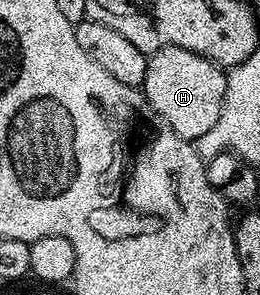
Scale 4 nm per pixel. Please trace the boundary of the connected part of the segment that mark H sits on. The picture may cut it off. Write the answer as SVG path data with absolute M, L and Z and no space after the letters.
M170 45L148 56L141 92L151 110L177 136L194 143L221 116L226 86L227 73L220 66L193 51L185 51L185 47Z

